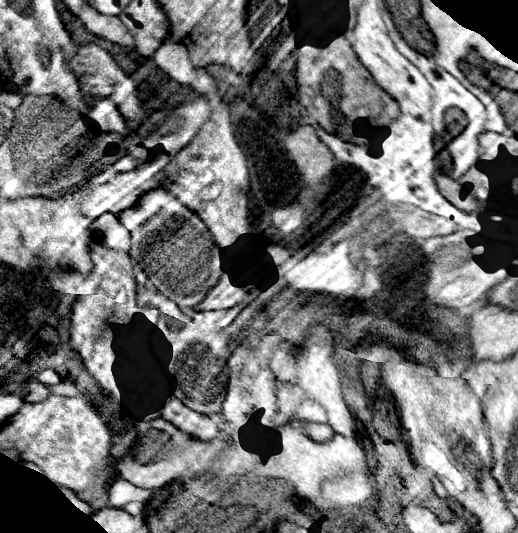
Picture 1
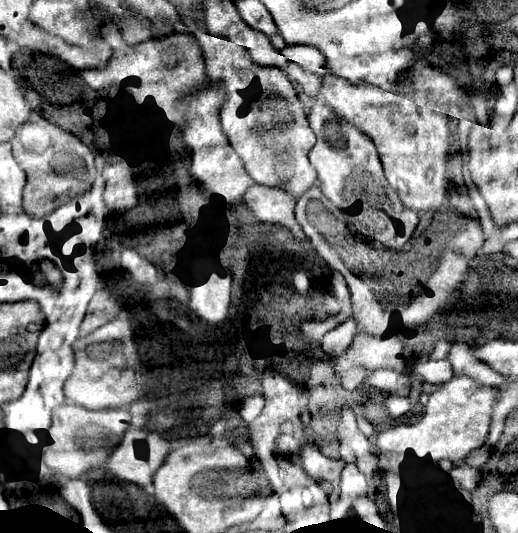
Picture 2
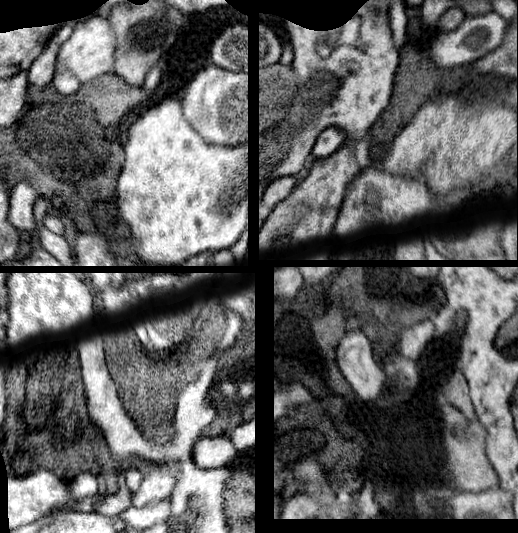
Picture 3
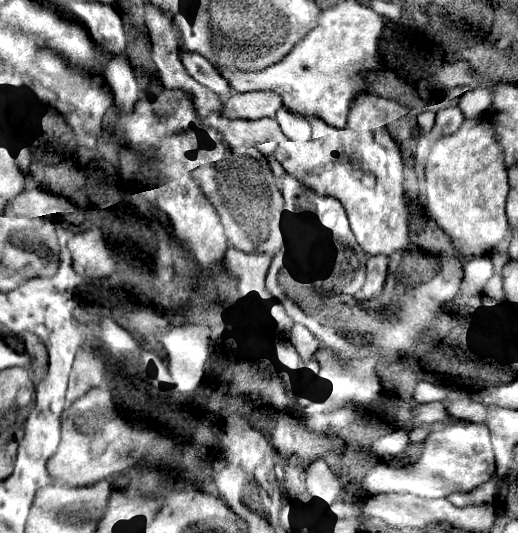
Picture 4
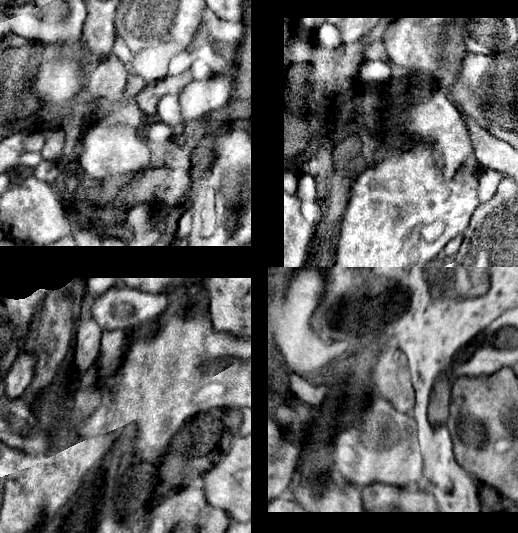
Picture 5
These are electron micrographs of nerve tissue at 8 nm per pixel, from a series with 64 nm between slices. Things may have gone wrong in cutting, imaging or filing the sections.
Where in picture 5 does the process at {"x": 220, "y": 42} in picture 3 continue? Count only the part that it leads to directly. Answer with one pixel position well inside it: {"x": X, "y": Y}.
{"x": 487, "y": 28}

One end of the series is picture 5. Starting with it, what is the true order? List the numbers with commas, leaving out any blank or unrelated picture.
5, 1, 4, 2, 3

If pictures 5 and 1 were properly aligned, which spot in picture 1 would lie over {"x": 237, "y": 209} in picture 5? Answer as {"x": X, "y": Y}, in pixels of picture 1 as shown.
{"x": 448, "y": 433}

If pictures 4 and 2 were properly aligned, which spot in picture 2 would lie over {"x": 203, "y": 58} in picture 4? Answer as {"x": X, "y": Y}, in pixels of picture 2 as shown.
{"x": 261, "y": 0}

